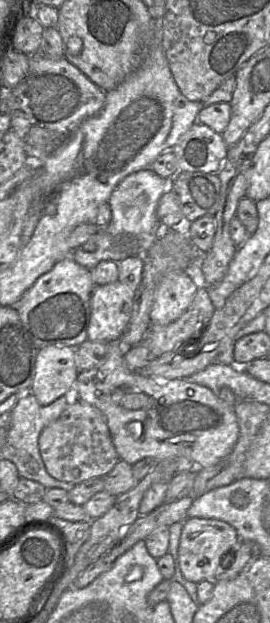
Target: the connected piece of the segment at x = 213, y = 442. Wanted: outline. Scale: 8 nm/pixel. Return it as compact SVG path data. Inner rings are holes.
M120 338L108 342L107 345L103 363L93 369L80 372L73 385L78 391L79 401L95 406L104 415L120 460L133 465L145 458L154 458L161 462L185 457L199 468L210 468L232 452L239 438L239 425L234 408L226 405L209 388L185 378L157 379L129 369L124 360L127 348L123 346ZM132 394L146 397L146 401L136 409L122 407L119 401Z

